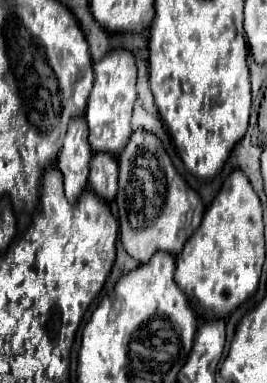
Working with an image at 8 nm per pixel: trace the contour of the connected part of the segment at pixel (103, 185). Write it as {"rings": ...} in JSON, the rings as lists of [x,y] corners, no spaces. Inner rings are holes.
{"rings":[[[95,153],[91,161],[91,173],[89,173],[89,183],[93,191],[105,199],[113,201],[117,193],[117,159],[109,153]]]}

